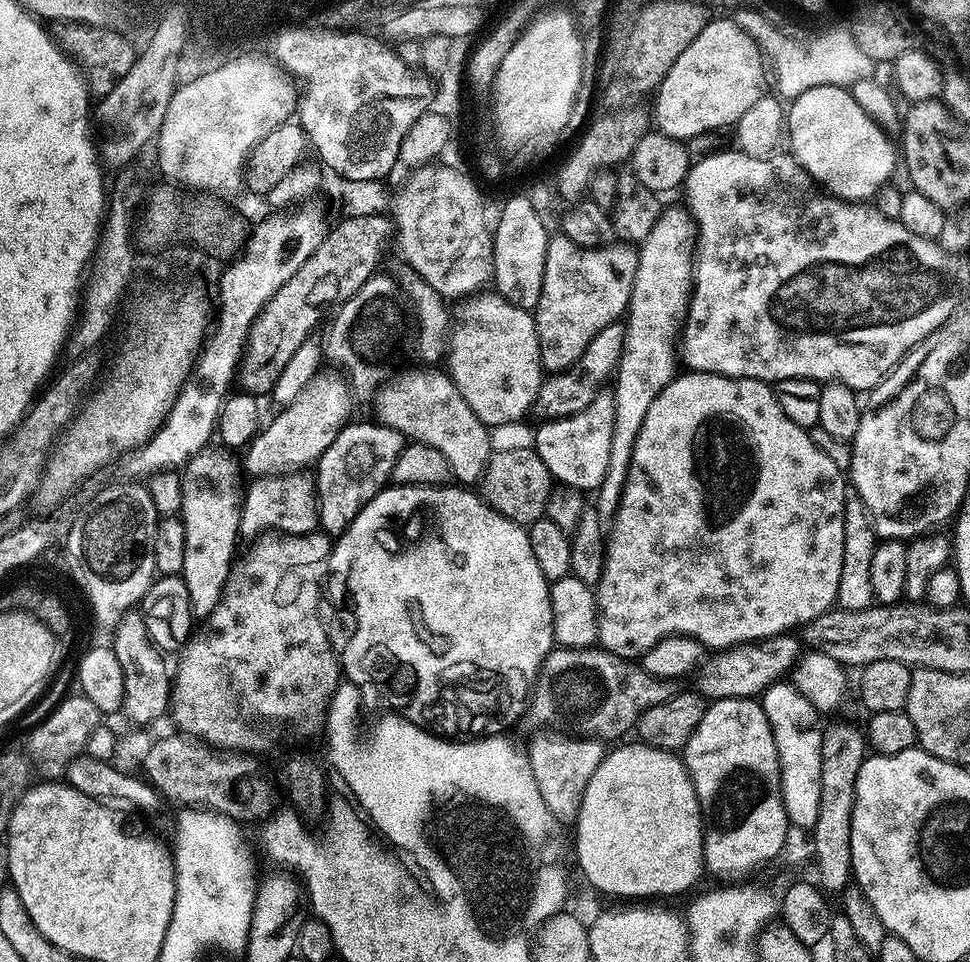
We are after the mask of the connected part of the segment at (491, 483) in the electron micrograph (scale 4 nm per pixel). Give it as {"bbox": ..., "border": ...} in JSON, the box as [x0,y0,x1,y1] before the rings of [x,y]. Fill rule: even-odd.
{"bbox":[480,447,553,526],"border":[[[531,447],[497,449],[489,457],[488,465],[481,477],[480,494],[484,502],[496,512],[502,513],[516,524],[527,526],[540,520],[544,515],[553,483],[549,468],[542,462],[535,449]]]}

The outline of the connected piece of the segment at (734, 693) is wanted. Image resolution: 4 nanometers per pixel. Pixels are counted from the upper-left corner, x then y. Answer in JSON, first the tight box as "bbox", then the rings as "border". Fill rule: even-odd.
{"bbox":[697,633,802,699],"border":[[[780,633],[766,640],[748,641],[730,648],[721,649],[701,665],[702,672],[697,689],[707,699],[754,698],[761,695],[769,685],[775,683],[784,673],[789,673],[799,659],[802,646],[799,639],[789,633]]]}

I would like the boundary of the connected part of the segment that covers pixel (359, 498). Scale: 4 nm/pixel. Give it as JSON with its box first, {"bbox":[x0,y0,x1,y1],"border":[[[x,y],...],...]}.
{"bbox":[318,422,406,534],"border":[[[379,422],[356,423],[344,426],[318,459],[318,511],[323,531],[328,534],[345,532],[352,519],[385,488],[406,447],[406,438],[398,430],[385,428]]]}

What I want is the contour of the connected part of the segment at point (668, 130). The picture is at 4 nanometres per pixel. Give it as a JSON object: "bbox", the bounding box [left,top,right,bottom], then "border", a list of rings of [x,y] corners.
{"bbox":[655,19,766,142],"border":[[[709,19],[702,34],[678,54],[674,66],[670,66],[664,81],[655,89],[655,127],[667,136],[688,142],[691,136],[724,128],[727,124],[736,126],[742,116],[766,95],[764,62],[760,45],[735,19]]]}

